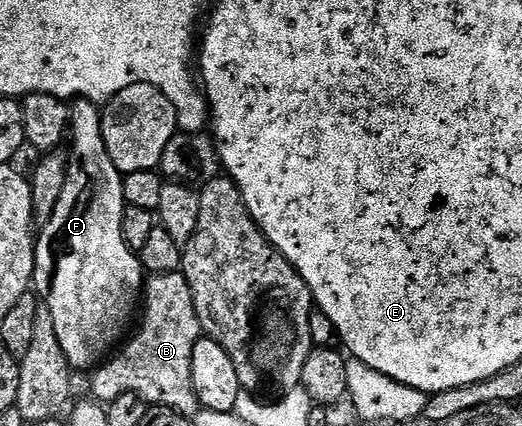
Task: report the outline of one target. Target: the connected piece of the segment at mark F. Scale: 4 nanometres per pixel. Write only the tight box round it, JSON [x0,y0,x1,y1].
[34,101,144,371]

